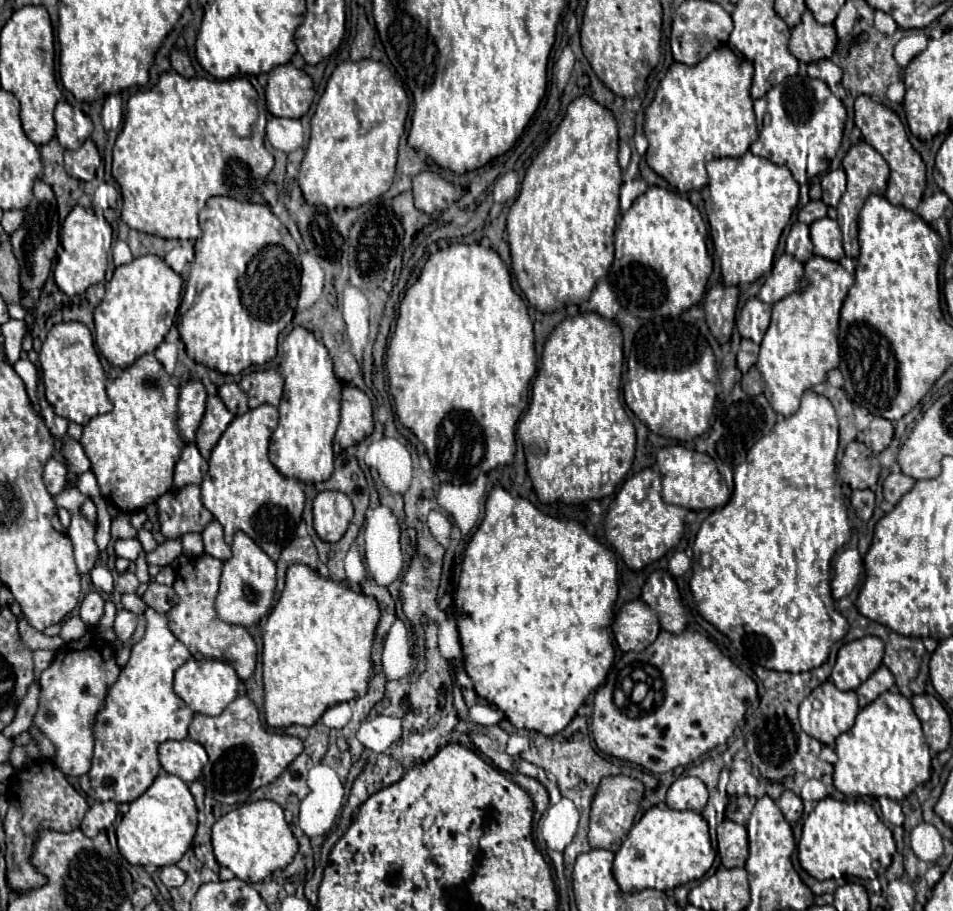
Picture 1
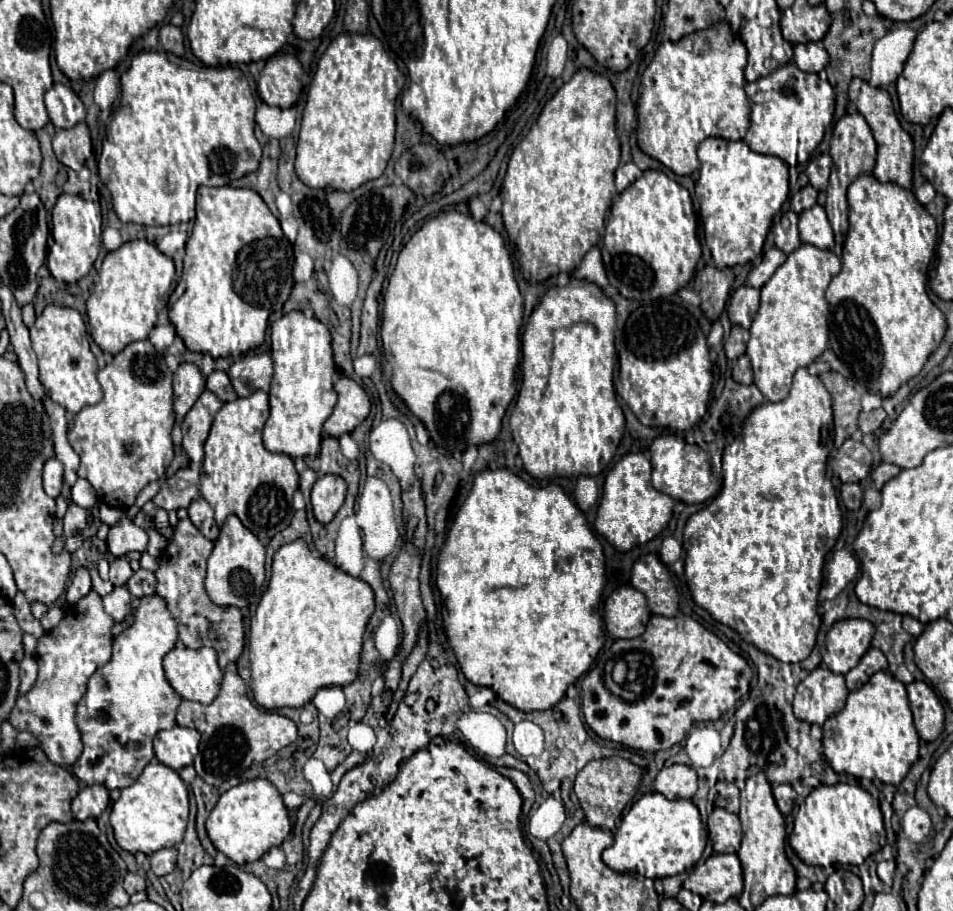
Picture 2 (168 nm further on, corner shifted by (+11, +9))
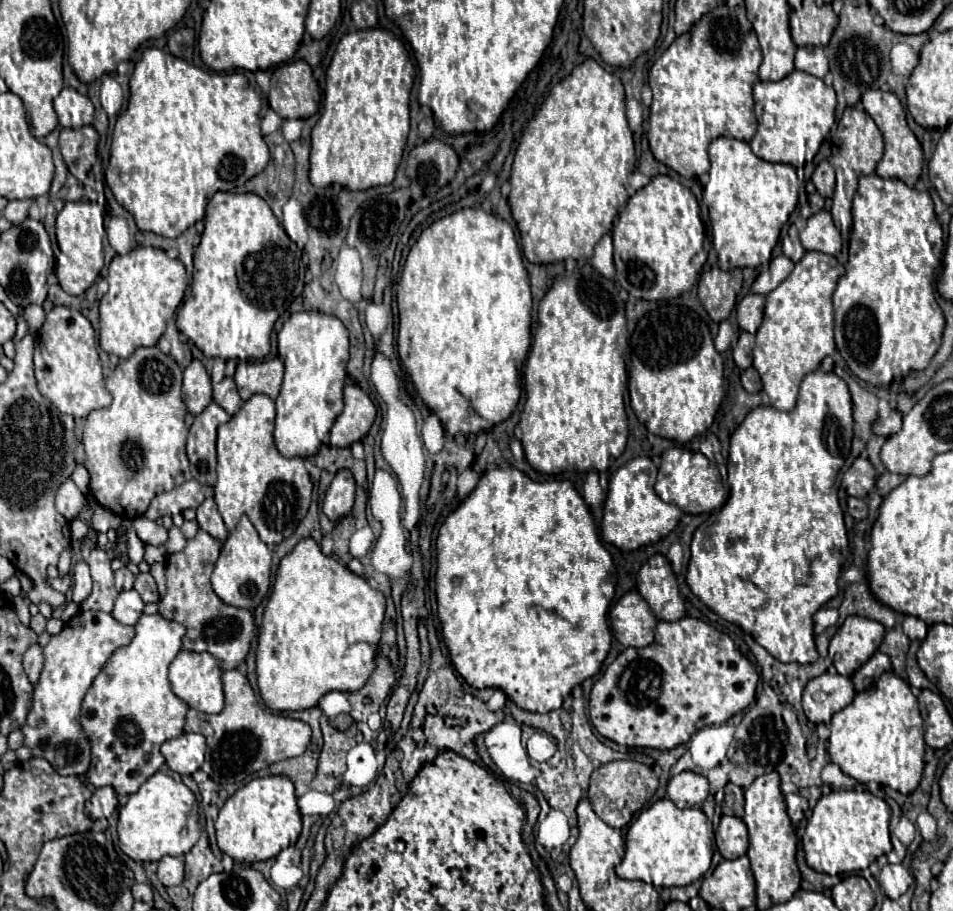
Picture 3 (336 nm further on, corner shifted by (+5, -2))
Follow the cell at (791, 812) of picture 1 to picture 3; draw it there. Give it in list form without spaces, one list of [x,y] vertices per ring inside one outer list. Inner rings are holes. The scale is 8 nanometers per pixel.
[[[791,793],[791,795],[785,795],[785,803],[787,803],[787,813],[789,813],[793,825],[797,825],[805,817],[807,799],[801,797],[799,793]]]

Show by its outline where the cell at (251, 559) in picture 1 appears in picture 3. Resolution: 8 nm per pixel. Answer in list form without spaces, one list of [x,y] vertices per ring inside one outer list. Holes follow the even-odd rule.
[[[241,517],[235,531],[223,543],[221,555],[211,575],[211,585],[217,597],[233,607],[253,611],[265,599],[271,585],[271,551],[267,549],[267,545],[263,545],[247,517]]]

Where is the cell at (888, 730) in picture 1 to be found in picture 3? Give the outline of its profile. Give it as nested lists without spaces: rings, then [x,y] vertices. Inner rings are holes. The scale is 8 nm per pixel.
[[[883,673],[879,681],[867,689],[867,693],[857,693],[853,703],[835,713],[831,719],[831,737],[829,737],[829,757],[841,771],[859,783],[879,783],[909,795],[917,789],[921,775],[923,775],[923,755],[925,755],[925,741],[923,741],[923,719],[917,707],[917,699],[911,693],[909,685],[897,677],[895,673]]]

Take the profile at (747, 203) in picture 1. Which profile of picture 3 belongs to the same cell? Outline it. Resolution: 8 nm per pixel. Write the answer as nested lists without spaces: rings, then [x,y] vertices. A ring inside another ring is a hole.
[[[719,137],[709,145],[709,181],[703,187],[703,203],[707,203],[709,219],[711,221],[712,242],[717,255],[719,255],[719,267],[723,271],[731,269],[743,269],[743,267],[759,267],[767,265],[771,259],[771,251],[777,245],[781,227],[787,223],[789,213],[798,204],[800,182],[795,175],[795,169],[785,163],[769,163],[759,159],[749,143]]]

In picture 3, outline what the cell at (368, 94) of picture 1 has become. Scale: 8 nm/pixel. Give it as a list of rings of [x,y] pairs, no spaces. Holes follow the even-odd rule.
[[[365,29],[343,35],[333,61],[327,69],[323,113],[311,131],[311,169],[309,181],[323,189],[333,183],[349,191],[365,191],[379,185],[391,185],[403,157],[409,135],[409,95],[415,79],[415,67],[393,33],[385,29]]]

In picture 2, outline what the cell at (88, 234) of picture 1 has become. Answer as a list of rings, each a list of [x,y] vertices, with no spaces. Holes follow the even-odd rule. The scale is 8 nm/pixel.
[[[61,194],[57,198],[57,204],[55,204],[53,214],[51,214],[51,234],[53,234],[53,246],[49,248],[49,256],[47,256],[49,272],[57,280],[77,282],[93,268],[93,262],[95,262],[99,248],[101,248],[101,242],[95,236],[93,222],[89,218],[87,202],[81,196]]]

